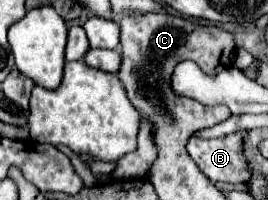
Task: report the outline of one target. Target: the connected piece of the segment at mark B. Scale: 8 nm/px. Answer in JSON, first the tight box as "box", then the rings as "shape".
{"box":[188,130,252,184],"shape":[[[238,130],[234,134],[208,140],[190,136],[188,154],[212,182],[222,180],[232,184],[248,184],[252,172],[242,152],[244,136],[246,130]]]}

